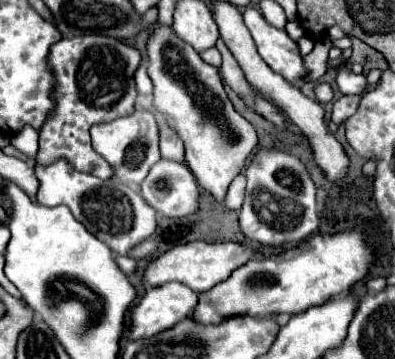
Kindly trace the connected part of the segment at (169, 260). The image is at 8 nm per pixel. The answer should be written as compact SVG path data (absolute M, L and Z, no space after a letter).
M193 241L185 245L177 245L175 249L163 253L161 257L149 261L147 269L141 275L143 285L159 287L169 281L179 281L187 287L191 287L197 293L209 291L217 283L225 281L237 267L245 265L249 259L253 259L255 249L241 245L241 243L205 243L205 241Z

